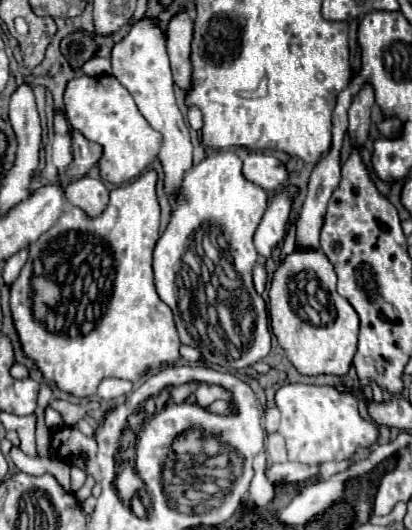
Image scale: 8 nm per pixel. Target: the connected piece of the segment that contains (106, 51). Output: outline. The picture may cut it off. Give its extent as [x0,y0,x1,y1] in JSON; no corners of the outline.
[84,40,112,76]

